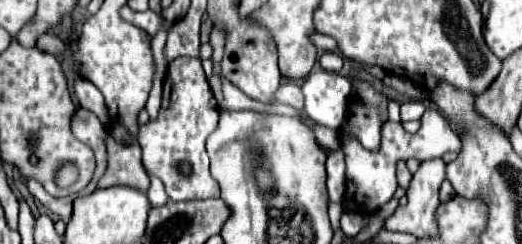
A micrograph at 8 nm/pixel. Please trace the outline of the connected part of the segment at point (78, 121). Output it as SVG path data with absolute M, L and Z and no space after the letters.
M76 108L76 112L72 114L72 134L80 142L84 142L86 146L90 146L94 150L96 156L96 172L92 182L84 188L84 192L80 194L92 194L96 190L96 182L102 176L104 168L106 168L106 148L104 148L104 124L98 120L98 116L90 110L84 108Z

